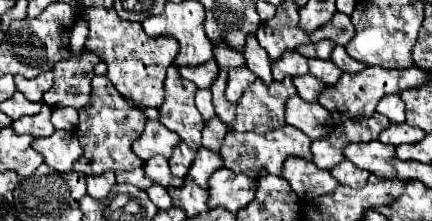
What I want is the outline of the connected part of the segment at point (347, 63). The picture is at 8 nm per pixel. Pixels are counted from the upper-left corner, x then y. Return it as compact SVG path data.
M336 46L334 52L332 52L332 56L330 56L330 60L332 60L342 72L360 72L360 70L366 68L366 64L350 58L350 56L346 54L344 46Z

